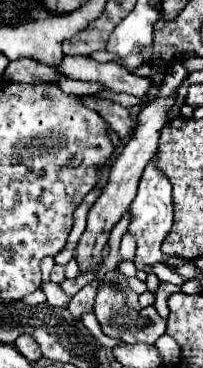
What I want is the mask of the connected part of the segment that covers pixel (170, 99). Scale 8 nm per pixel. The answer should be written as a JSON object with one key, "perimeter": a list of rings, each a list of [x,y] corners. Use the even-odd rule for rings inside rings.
{"perimeter":[[[175,65],[175,69],[171,69],[171,73],[165,75],[165,81],[163,81],[163,87],[161,87],[161,93],[159,97],[145,105],[143,111],[139,113],[139,127],[135,131],[135,137],[123,147],[121,155],[117,157],[117,161],[113,163],[111,167],[111,173],[109,173],[109,181],[101,193],[101,197],[93,203],[93,207],[89,209],[89,215],[87,215],[87,229],[85,233],[81,235],[81,241],[75,249],[75,261],[79,265],[79,273],[89,273],[93,271],[101,261],[103,261],[103,255],[101,251],[105,249],[107,241],[109,241],[109,233],[113,229],[113,225],[129,211],[131,207],[131,201],[135,199],[135,193],[137,193],[137,185],[139,185],[139,177],[147,165],[147,161],[155,155],[157,151],[157,141],[159,141],[159,135],[161,135],[161,129],[163,125],[167,123],[167,111],[173,107],[175,103],[175,89],[185,81],[187,77],[187,69],[181,65]]]}

